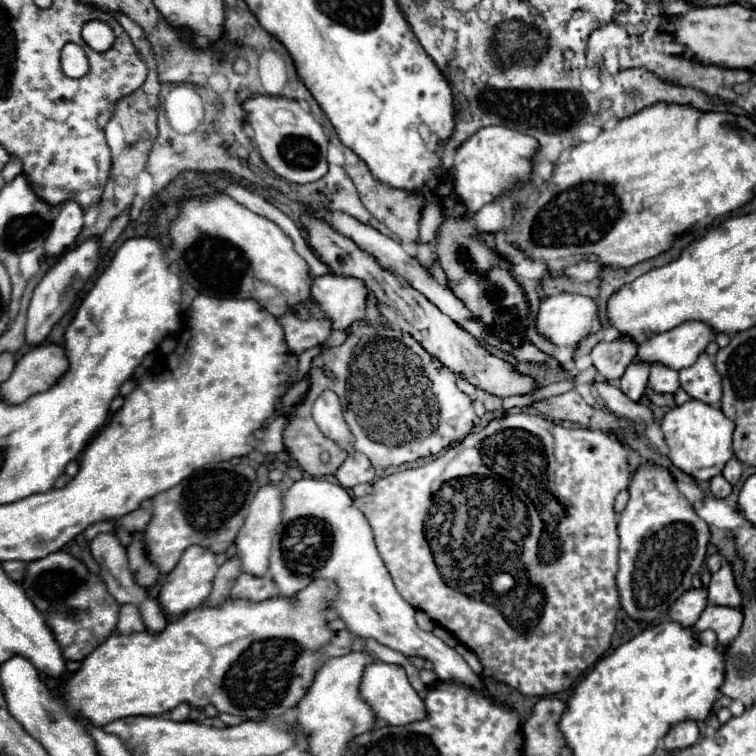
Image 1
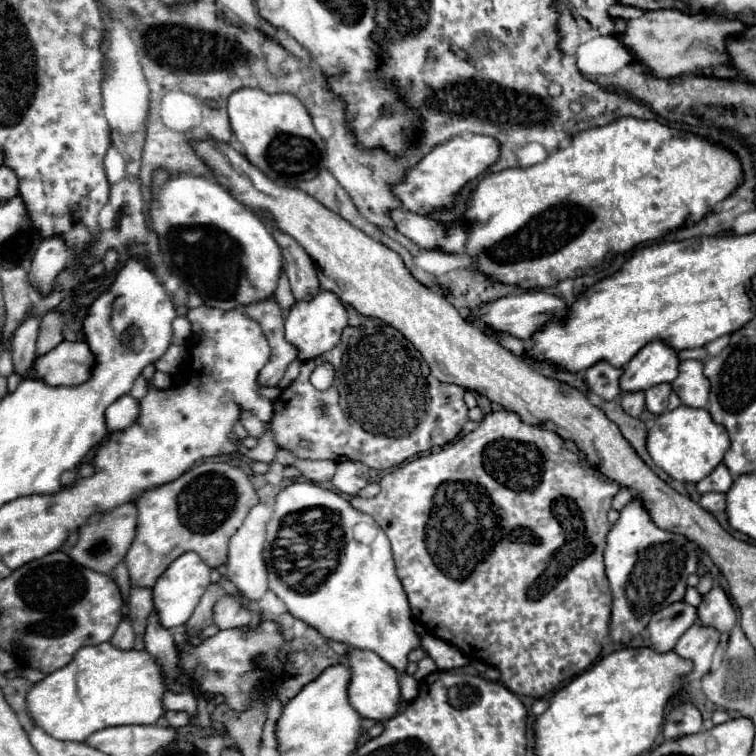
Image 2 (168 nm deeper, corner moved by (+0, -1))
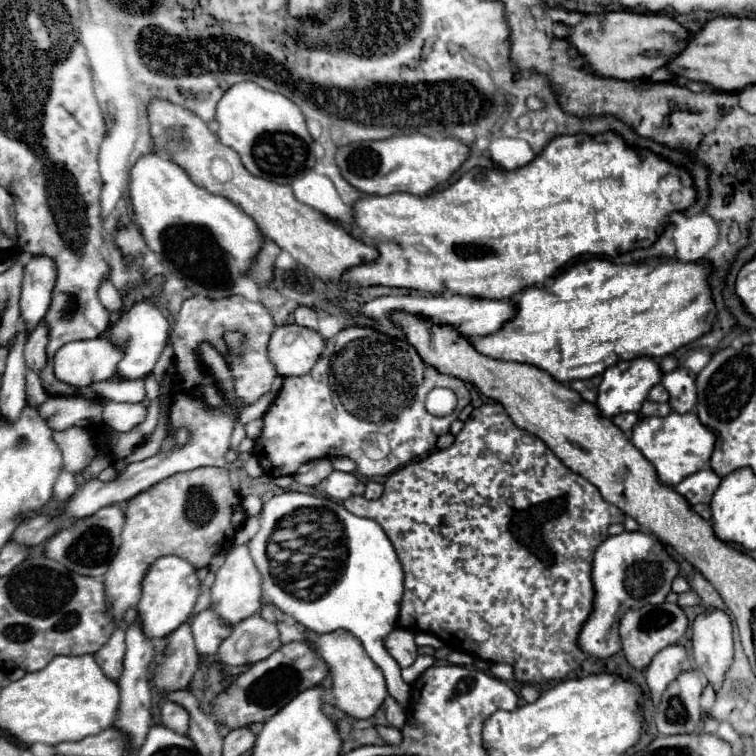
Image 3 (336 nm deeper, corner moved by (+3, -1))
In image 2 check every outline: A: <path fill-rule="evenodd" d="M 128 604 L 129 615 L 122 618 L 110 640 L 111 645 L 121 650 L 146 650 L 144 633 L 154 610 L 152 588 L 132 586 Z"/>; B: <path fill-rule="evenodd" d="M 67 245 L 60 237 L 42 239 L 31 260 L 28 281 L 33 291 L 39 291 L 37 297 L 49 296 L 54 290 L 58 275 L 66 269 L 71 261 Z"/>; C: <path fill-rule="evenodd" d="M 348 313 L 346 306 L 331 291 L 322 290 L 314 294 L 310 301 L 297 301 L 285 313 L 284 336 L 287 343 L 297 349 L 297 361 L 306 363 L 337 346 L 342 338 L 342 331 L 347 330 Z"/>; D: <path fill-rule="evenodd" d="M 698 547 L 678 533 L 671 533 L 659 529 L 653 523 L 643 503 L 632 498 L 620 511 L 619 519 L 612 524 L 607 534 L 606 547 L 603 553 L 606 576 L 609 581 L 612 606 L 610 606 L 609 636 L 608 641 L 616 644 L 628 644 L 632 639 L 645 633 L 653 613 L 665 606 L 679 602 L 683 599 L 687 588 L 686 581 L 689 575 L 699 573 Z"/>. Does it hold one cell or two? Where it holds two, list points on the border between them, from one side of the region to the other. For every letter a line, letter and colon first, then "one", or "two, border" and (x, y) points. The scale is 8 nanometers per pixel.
A: two, border (128, 617), (132, 630), (135, 633), (133, 647)
B: one
C: one
D: one

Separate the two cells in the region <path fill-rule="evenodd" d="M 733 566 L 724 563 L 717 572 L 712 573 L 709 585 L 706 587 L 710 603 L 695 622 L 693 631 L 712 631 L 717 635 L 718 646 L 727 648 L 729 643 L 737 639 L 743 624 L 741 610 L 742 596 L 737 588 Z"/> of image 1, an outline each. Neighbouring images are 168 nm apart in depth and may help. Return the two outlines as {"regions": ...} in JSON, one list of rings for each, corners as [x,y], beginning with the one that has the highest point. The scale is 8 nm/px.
{"regions":[[[[724,563],[717,572],[712,573],[709,585],[706,587],[710,603],[726,605],[726,607],[741,607],[742,596],[737,588],[733,566]]],[[[707,603],[699,620],[695,622],[693,631],[712,631],[717,635],[718,646],[727,648],[729,643],[737,639],[743,624],[743,610],[741,607],[726,607],[726,605]]]]}

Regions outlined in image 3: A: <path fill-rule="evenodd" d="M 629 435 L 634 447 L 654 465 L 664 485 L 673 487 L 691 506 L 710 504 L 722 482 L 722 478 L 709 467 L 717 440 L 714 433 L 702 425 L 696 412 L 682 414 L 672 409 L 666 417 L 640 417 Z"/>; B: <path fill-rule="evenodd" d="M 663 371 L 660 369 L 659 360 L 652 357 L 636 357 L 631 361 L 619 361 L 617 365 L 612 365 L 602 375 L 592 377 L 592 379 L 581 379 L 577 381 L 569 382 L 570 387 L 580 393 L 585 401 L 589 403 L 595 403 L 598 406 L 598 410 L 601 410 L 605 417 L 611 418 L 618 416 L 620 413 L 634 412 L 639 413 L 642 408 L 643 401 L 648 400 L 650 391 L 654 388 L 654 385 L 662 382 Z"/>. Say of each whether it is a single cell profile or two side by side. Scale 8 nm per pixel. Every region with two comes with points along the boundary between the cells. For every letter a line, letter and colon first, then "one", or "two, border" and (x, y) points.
A: two, border (708, 467), (706, 466), (686, 476), (673, 487)
B: two, border (601, 375), (601, 380), (597, 386), (595, 404)

